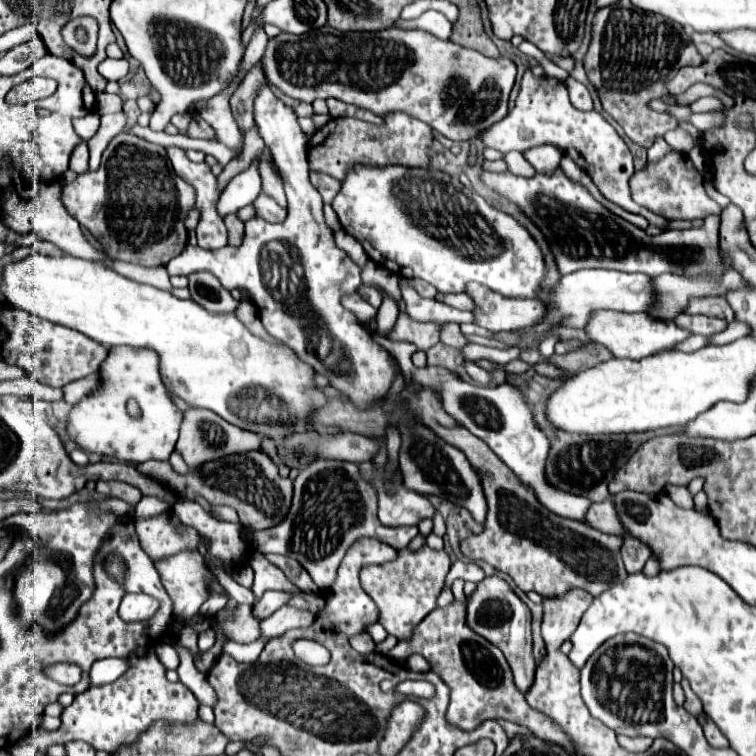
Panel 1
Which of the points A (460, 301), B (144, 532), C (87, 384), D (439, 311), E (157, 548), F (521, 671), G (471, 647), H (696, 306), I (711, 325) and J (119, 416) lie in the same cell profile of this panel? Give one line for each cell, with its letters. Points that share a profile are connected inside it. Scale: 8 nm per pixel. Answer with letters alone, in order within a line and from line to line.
A
B E
C
D
F
G
H
I
J

